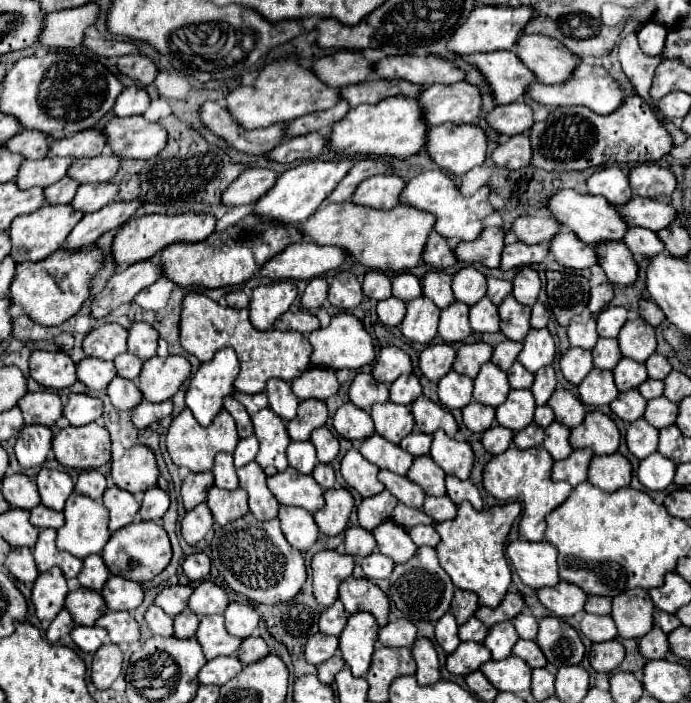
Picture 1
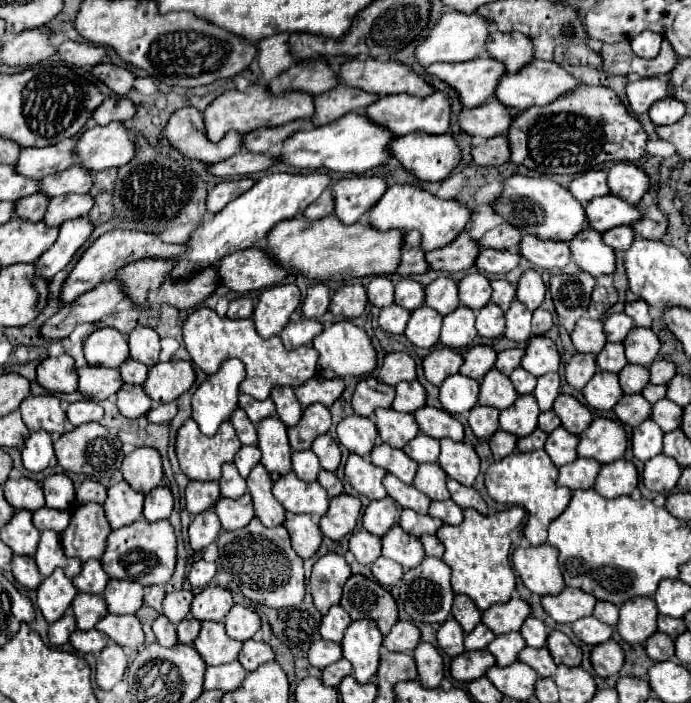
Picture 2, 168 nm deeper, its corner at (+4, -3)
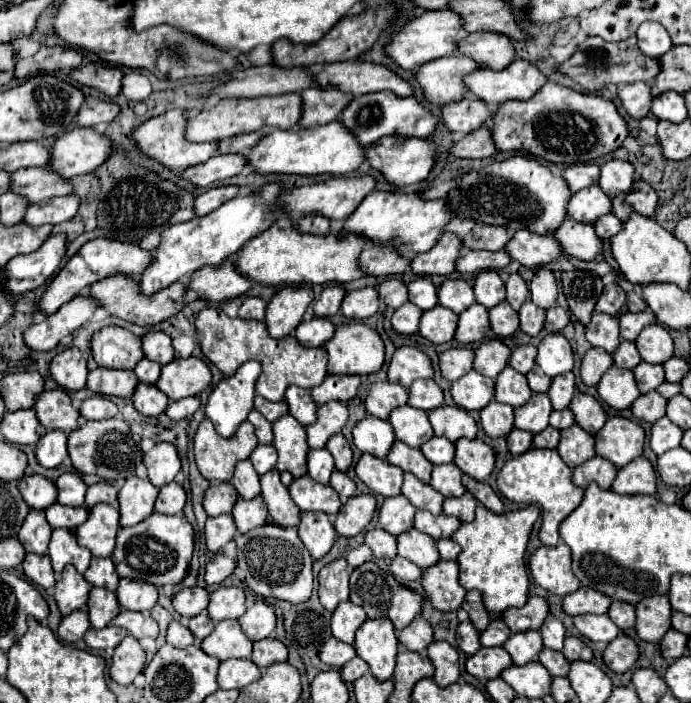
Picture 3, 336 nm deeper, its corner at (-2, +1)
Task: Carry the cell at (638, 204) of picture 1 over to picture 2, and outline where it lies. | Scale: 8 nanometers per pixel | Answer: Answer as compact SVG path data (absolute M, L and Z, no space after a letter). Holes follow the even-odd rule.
M613 194L589 200L585 204L585 212L589 226L601 234L615 226L629 226L641 218L635 206L629 206L625 200L619 200Z

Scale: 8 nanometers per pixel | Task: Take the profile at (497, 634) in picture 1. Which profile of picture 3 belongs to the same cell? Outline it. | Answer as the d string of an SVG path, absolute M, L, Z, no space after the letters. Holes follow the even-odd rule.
M533 630L511 634L503 648L511 654L513 664L523 666L523 664L535 660L537 654L541 652L541 648L543 648L543 644L541 644L541 634L539 634L539 632L533 632Z

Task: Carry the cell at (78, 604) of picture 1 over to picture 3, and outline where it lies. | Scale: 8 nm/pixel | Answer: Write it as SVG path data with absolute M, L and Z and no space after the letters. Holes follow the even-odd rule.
M91 588L89 600L87 600L87 612L93 628L105 628L119 612L117 596L111 590L105 588Z

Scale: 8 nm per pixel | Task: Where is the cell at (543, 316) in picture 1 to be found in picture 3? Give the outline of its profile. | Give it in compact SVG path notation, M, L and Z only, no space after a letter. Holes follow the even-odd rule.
M553 306L553 308L547 310L545 330L547 330L547 332L559 332L567 322L569 322L569 314L567 314L563 308Z

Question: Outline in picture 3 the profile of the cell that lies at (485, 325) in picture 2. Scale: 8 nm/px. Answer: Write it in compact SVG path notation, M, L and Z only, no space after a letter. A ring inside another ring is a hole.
M501 302L489 310L489 326L501 338L511 336L519 328L517 312L507 302Z

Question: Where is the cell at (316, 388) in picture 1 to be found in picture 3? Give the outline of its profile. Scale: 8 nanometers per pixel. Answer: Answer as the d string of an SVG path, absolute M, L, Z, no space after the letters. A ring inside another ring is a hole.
M349 374L327 376L321 386L311 390L311 398L319 406L325 402L331 402L331 400L347 402L357 394L357 388L359 388L359 376L349 376Z

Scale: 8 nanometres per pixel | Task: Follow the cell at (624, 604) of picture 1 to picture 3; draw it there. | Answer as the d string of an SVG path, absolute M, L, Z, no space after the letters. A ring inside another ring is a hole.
M663 594L647 596L635 604L635 630L645 642L659 642L663 634L671 628L671 606L669 598Z

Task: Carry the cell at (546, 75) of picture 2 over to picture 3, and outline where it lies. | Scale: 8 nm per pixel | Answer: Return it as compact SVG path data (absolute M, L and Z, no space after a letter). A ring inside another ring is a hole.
M517 58L505 70L483 68L473 72L473 76L465 76L465 84L469 90L491 104L491 108L501 106L505 100L529 100L533 98L547 82L547 76L529 60Z

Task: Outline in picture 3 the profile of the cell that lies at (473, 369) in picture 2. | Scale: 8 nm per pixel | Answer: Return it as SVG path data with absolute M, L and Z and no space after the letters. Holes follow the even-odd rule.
M487 340L475 350L473 368L489 378L495 378L505 366L511 356L511 350L501 340Z

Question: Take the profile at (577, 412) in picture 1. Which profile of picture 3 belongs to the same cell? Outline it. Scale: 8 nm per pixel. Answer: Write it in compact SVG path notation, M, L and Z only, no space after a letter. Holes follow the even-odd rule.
M577 392L571 400L571 412L575 414L575 424L579 424L583 430L587 430L589 434L595 434L607 420L605 408L601 402L597 402L593 396L589 394L581 394Z

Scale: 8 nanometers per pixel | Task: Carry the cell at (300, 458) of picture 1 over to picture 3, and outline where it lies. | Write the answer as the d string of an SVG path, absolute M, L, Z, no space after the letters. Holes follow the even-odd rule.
M325 448L309 450L309 454L307 454L307 474L313 480L317 480L321 484L327 484L333 468L335 468L333 456Z

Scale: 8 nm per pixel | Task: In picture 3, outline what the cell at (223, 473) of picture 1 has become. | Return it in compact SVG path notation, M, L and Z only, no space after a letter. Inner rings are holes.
M241 460L235 466L235 476L231 478L231 484L239 492L239 496L245 498L245 500L255 498L261 492L261 488L259 488L259 474L255 472L253 464L249 464L249 460Z

